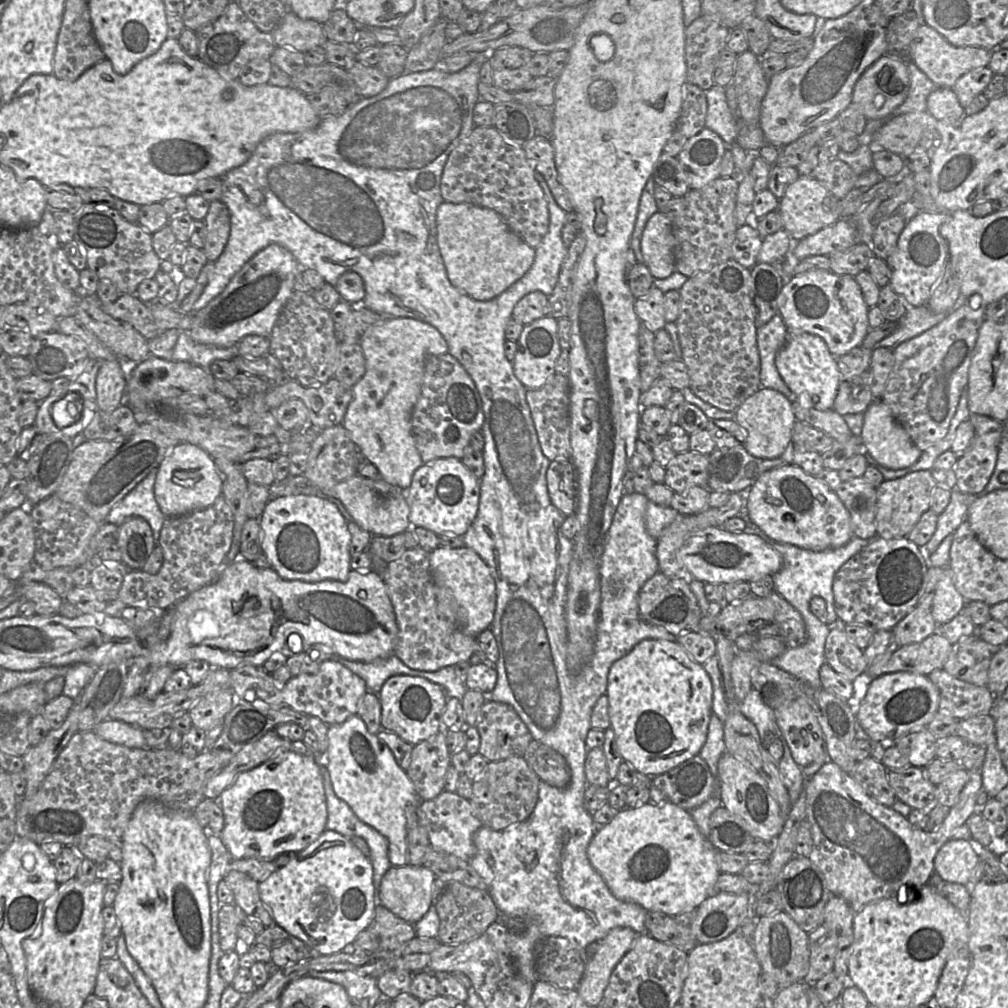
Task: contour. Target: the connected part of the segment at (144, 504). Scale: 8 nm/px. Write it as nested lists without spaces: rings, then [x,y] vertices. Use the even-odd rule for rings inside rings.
[[[158,468],[153,469],[133,490],[113,506],[106,518],[106,522],[117,526],[132,516],[145,519],[151,527],[156,546],[166,519],[154,495],[157,472]]]

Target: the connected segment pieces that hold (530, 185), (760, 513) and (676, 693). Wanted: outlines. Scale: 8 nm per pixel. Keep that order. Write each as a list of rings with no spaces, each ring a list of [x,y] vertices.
[[[474,126],[470,134],[448,156],[441,177],[441,195],[446,202],[470,203],[494,210],[516,235],[536,249],[548,232],[549,211],[546,197],[534,173],[534,166],[523,148],[507,141],[494,126]]]
[[[793,464],[763,473],[750,487],[746,511],[771,540],[812,551],[838,548],[854,537],[850,514],[836,492]]]
[[[644,639],[610,667],[606,696],[610,727],[623,761],[637,772],[655,777],[699,755],[712,714],[713,687],[703,666],[695,662],[677,641]]]

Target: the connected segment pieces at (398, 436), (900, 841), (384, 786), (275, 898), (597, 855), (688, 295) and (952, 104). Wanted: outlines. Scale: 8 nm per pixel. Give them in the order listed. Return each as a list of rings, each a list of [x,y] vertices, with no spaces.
[[[383,317],[370,326],[360,339],[365,358],[365,374],[352,386],[350,401],[343,422],[357,449],[379,471],[380,478],[397,489],[406,491],[414,472],[423,464],[412,435],[412,412],[420,395],[427,358],[448,352],[448,345],[441,333],[428,323],[404,317]]]
[[[827,761],[812,777],[808,778],[804,783],[804,790],[806,793],[806,820],[811,824],[812,834],[812,848],[808,856],[809,860],[821,871],[829,890],[833,895],[843,898],[854,910],[859,912],[866,905],[888,897],[895,897],[897,894],[907,896],[911,895],[911,898],[916,896],[920,889],[928,884],[934,873],[934,858],[939,849],[950,839],[952,839],[953,831],[966,823],[967,819],[974,814],[977,797],[982,789],[982,774],[981,771],[968,771],[969,780],[960,793],[957,802],[950,808],[947,817],[942,825],[933,832],[927,832],[924,829],[913,826],[909,820],[893,810],[891,807],[886,807],[882,804],[872,800],[862,789],[859,783],[848,773],[844,772],[837,764],[832,761]]]
[[[356,714],[344,723],[328,726],[328,750],[324,760],[336,796],[346,802],[362,822],[388,840],[391,866],[408,865],[406,807],[416,801],[417,792],[388,746],[378,740],[377,735],[369,733]]]
[[[327,829],[258,887],[274,922],[321,955],[336,954],[352,944],[371,923],[377,905],[370,859],[349,838]]]
[[[669,802],[625,807],[616,812],[608,824],[598,826],[587,847],[590,864],[617,899],[672,917],[696,909],[705,899],[714,895],[714,886],[720,875],[717,852],[709,839],[700,833],[690,812]]]
[[[730,259],[708,271],[693,275],[679,290],[679,315],[674,323],[682,350],[681,360],[690,379],[689,388],[704,402],[726,412],[735,412],[761,388],[761,364],[757,347],[757,327],[750,299],[750,279],[751,269]]]
[[[937,87],[929,94],[927,112],[943,122],[960,122],[966,115],[953,88],[949,87]]]

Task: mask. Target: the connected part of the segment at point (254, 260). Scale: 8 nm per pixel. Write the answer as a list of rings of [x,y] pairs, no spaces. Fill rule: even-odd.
[[[272,243],[259,252],[257,252],[250,260],[248,260],[244,266],[239,270],[230,280],[228,285],[225,287],[225,289],[214,299],[212,299],[204,308],[200,310],[194,310],[191,315],[193,315],[193,326],[189,331],[183,331],[188,332],[190,337],[197,343],[201,344],[209,344],[214,345],[217,347],[232,347],[239,343],[240,340],[242,340],[244,337],[248,335],[258,335],[263,337],[270,337],[272,328],[279,316],[279,313],[281,312],[284,304],[286,303],[287,299],[293,292],[293,284],[295,281],[295,277],[297,273],[300,271],[299,263],[297,262],[296,258],[293,256],[293,254],[287,250],[285,247]]]

